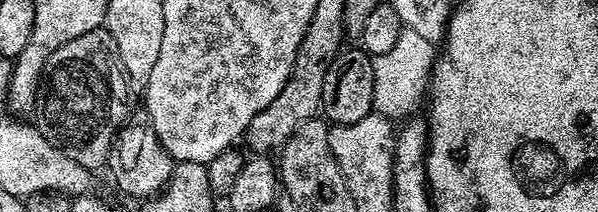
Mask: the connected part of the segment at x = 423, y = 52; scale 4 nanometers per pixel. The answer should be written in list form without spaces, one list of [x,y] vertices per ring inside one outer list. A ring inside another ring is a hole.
[[[403,27],[396,46],[392,46],[392,50],[388,50],[388,54],[373,57],[374,112],[394,122],[409,117],[413,113],[410,111],[421,100],[423,103],[424,97],[427,95],[435,59],[436,45],[425,39],[423,35],[416,34],[414,30]]]

